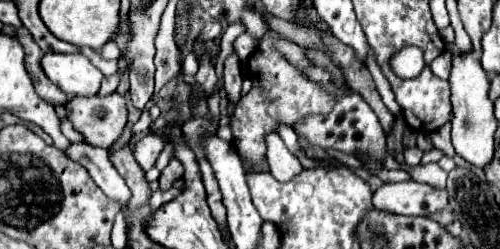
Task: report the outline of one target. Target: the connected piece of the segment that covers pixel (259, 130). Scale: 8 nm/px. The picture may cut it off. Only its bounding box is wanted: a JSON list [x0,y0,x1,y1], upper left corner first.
[232,40,332,164]

